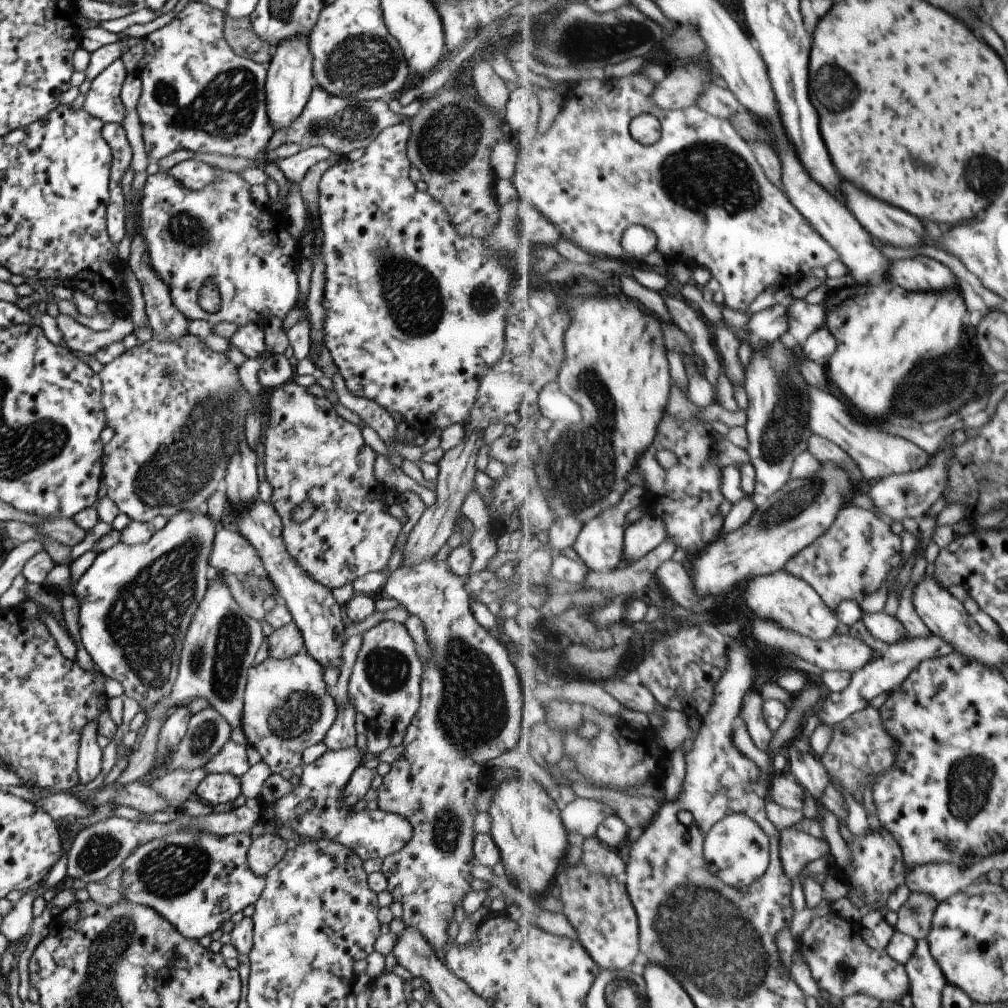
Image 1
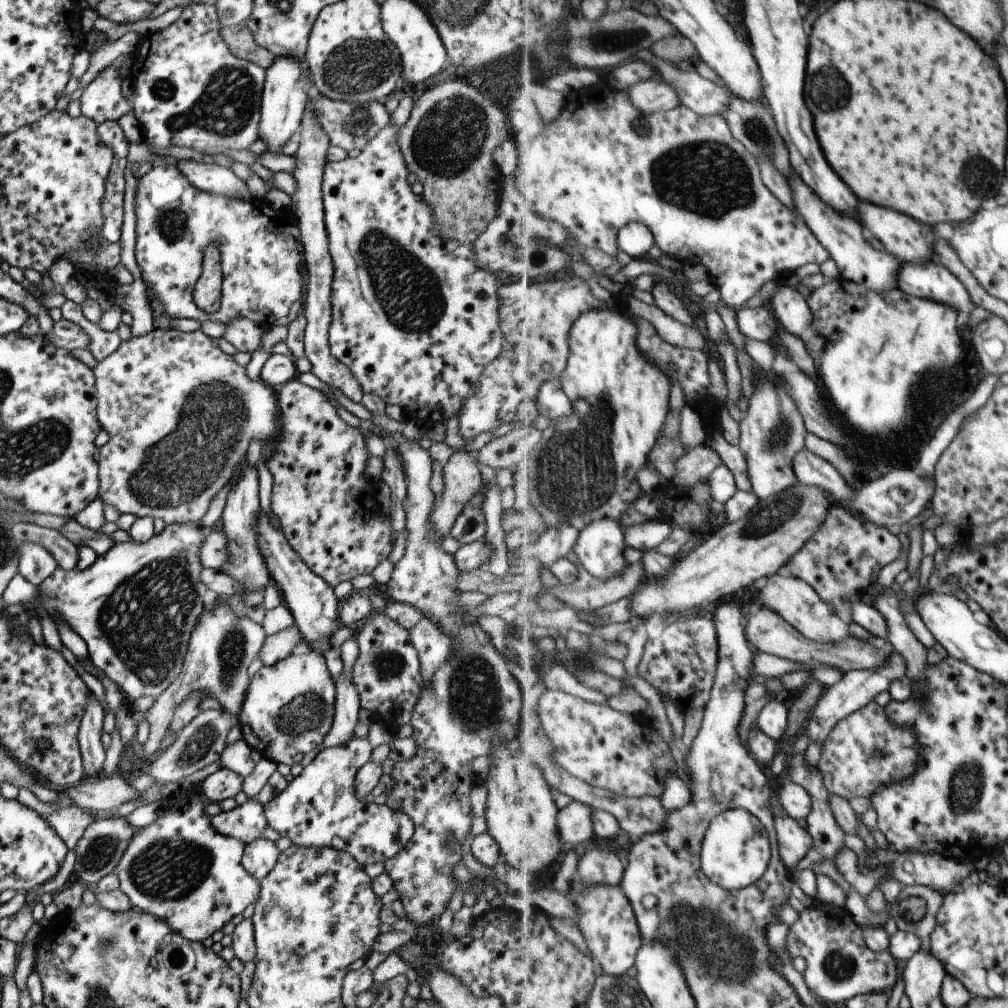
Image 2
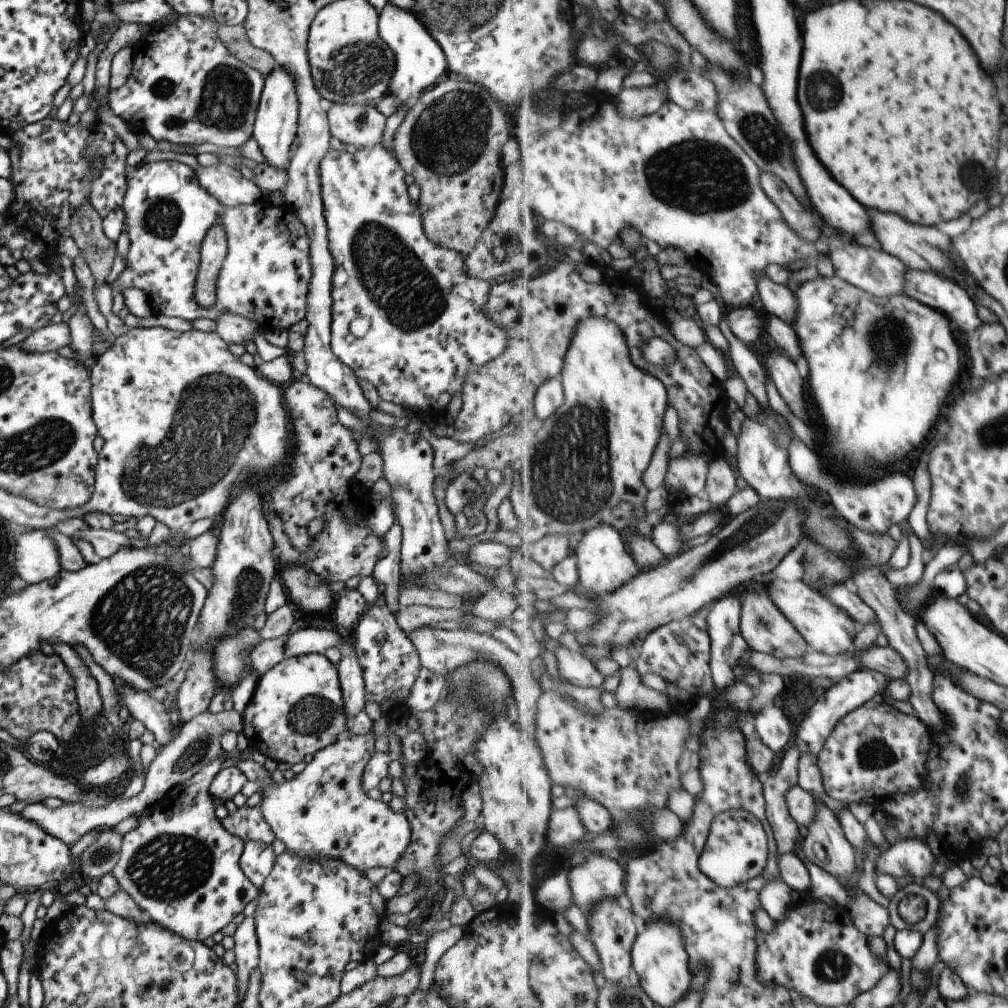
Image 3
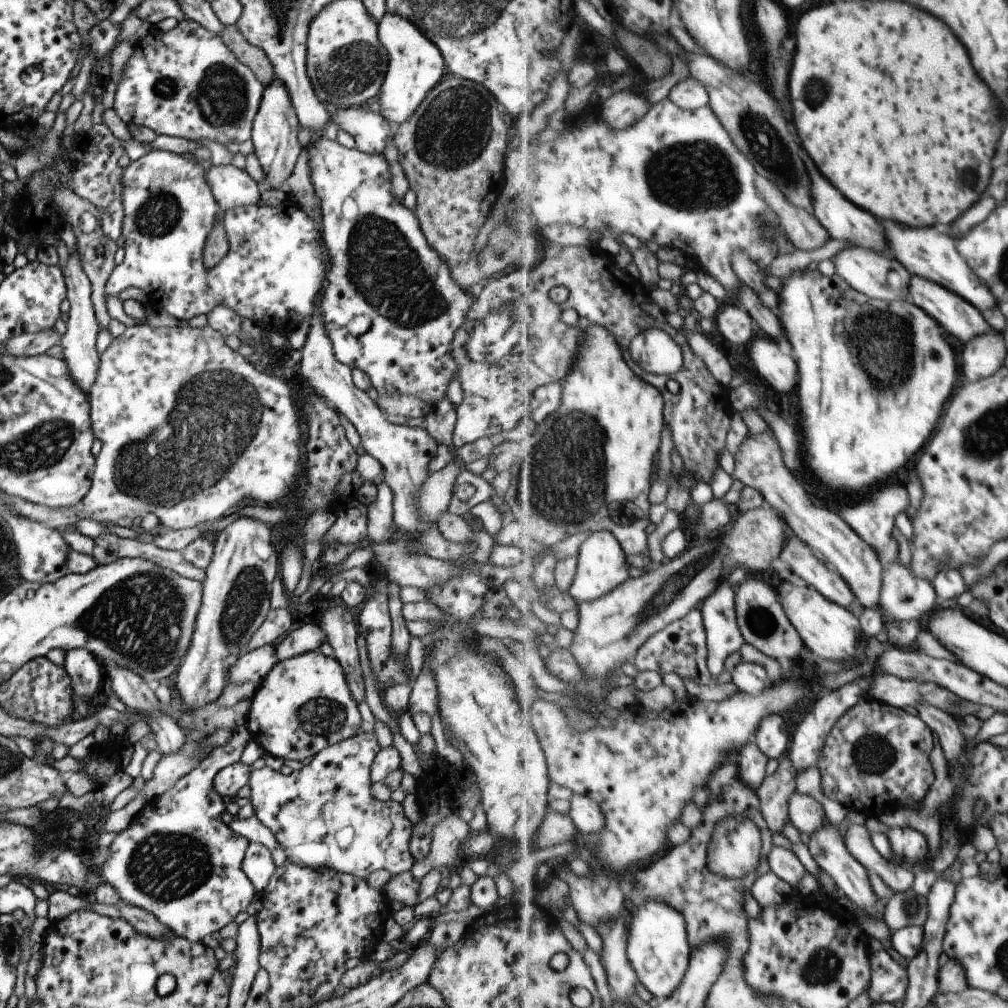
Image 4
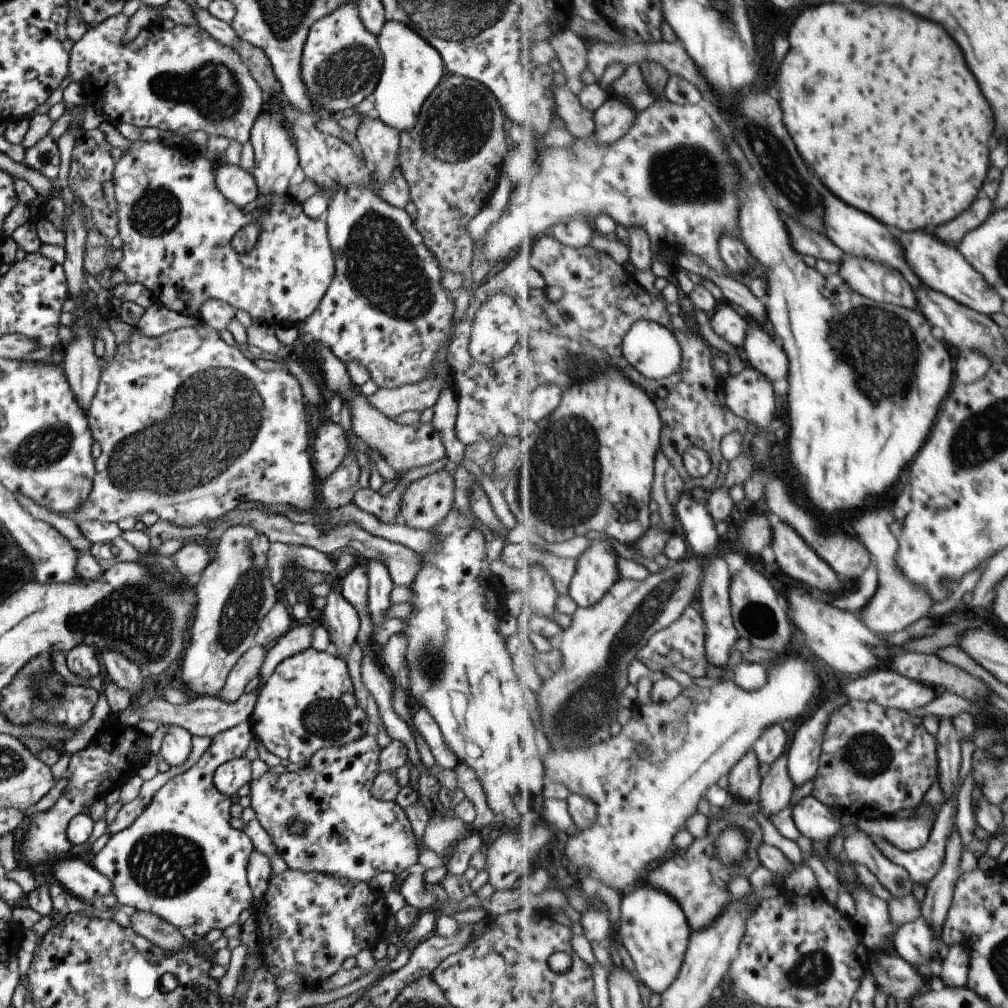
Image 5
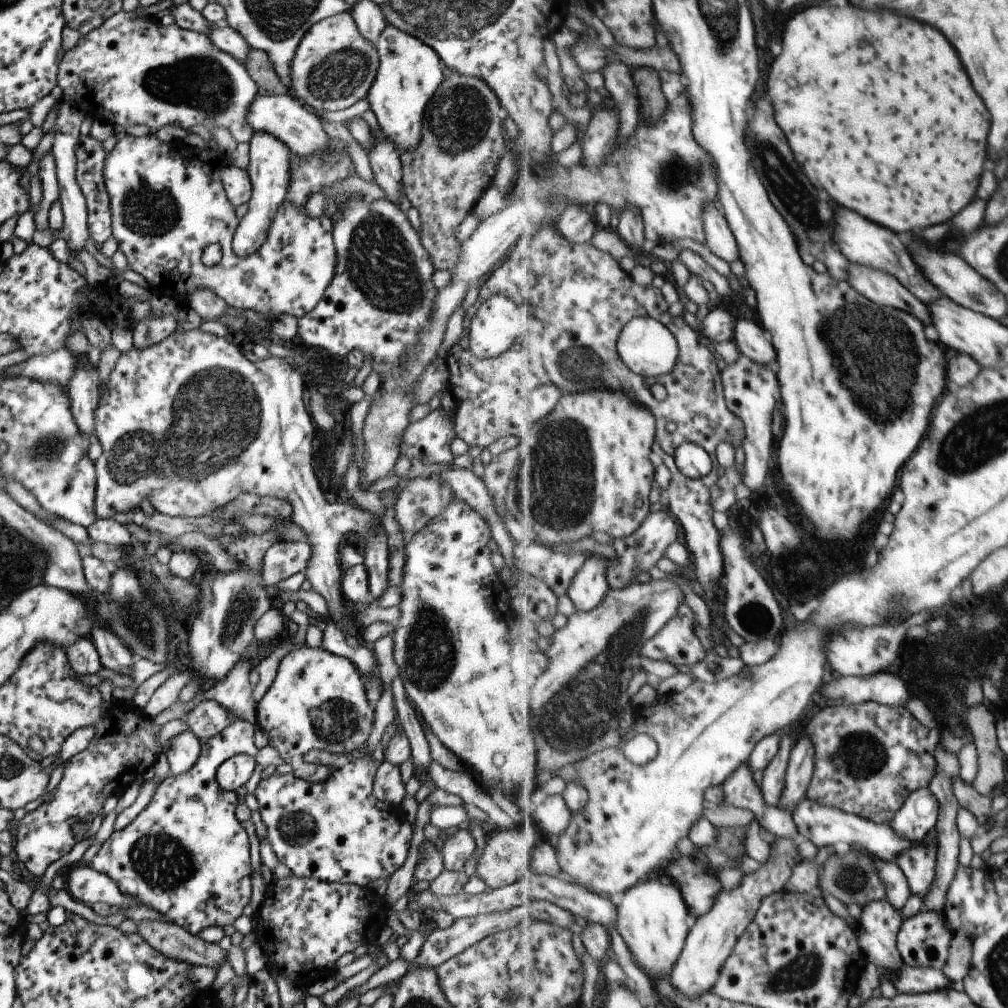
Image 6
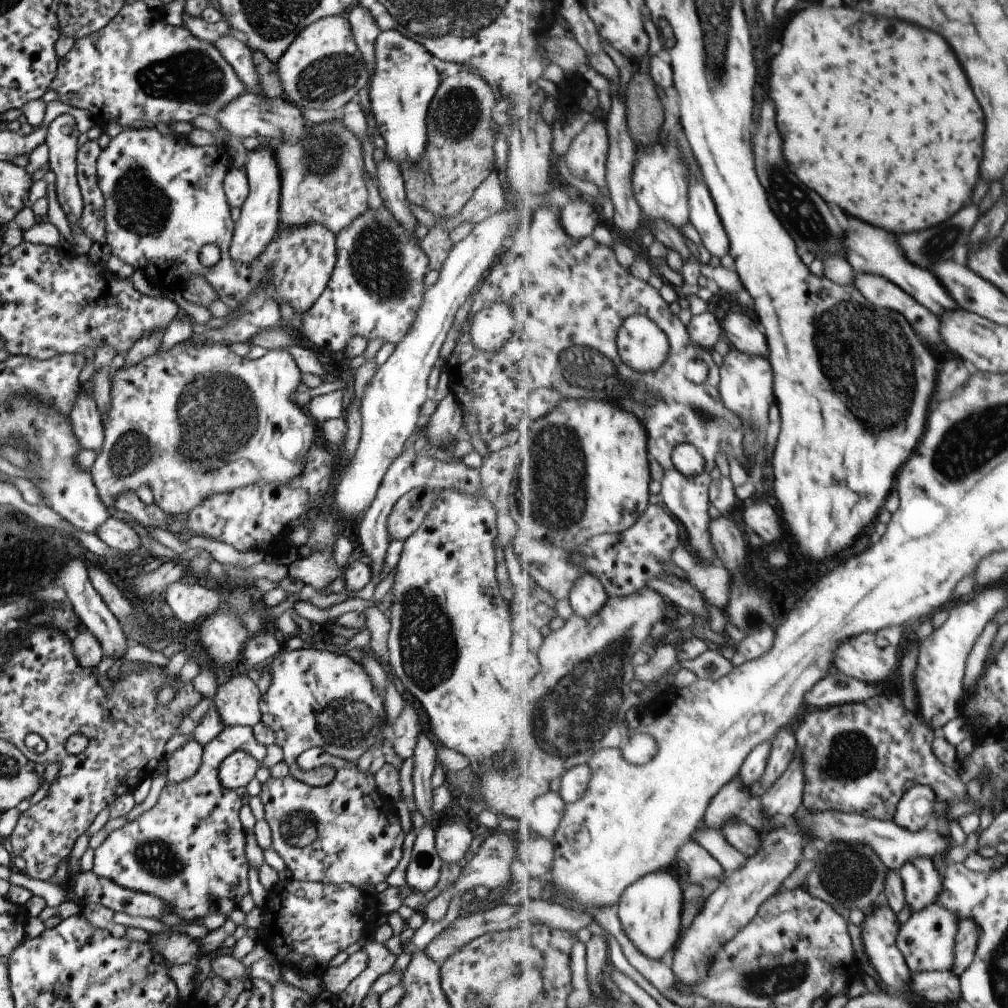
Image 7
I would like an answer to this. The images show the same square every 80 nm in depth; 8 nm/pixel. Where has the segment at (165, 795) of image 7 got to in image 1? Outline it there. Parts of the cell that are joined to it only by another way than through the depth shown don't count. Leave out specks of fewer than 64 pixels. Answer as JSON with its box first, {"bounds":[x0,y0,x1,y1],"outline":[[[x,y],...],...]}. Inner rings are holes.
{"bounds":[118,831,266,940],"outline":[[[182,831],[146,842],[122,862],[118,891],[123,900],[155,910],[181,936],[198,940],[259,898],[266,878],[248,867],[246,852],[251,838],[247,833],[217,836]]]}

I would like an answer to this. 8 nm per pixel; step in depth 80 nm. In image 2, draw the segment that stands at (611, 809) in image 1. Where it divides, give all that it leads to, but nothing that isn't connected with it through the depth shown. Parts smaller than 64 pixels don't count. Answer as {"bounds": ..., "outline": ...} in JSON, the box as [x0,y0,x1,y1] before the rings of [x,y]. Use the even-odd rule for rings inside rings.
{"bounds":[557,801,595,850],"outline":[[[574,801],[560,810],[557,816],[561,844],[566,850],[577,844],[587,843],[595,835],[593,828],[593,808],[580,801]]]}

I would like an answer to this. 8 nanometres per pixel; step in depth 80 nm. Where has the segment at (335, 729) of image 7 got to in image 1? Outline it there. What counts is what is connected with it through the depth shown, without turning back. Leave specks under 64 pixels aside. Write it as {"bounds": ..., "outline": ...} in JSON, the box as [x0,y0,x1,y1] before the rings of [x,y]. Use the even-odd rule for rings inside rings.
{"bounds":[240,651,336,775],"outline":[[[303,651],[284,659],[266,657],[257,665],[251,665],[248,669],[246,669],[246,685],[244,686],[240,729],[246,738],[246,744],[255,748],[255,750],[259,753],[260,761],[265,764],[265,766],[268,766],[270,775],[278,775],[279,772],[283,772],[283,770],[291,770],[292,768],[295,768],[295,766],[301,766],[301,752],[303,752],[307,746],[317,744],[317,742],[322,742],[326,730],[329,730],[329,727],[333,724],[334,718],[336,717],[336,705],[333,703],[333,693],[329,694],[329,692],[325,689],[325,684],[323,683],[323,672],[324,670],[322,666]]]}

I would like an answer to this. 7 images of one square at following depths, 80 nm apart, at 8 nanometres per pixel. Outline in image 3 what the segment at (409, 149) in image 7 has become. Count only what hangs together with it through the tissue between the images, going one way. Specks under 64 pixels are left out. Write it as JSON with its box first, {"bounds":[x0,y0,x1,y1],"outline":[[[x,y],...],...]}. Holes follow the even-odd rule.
{"bounds":[377,4,447,111],"outline":[[[393,4],[383,6],[378,13],[377,34],[393,54],[393,74],[389,78],[387,95],[391,95],[398,103],[396,111],[405,106],[409,108],[417,102],[420,94],[437,83],[447,64],[445,56],[439,48],[439,44],[429,36],[429,32],[423,28],[423,24],[407,10],[399,10]]]}

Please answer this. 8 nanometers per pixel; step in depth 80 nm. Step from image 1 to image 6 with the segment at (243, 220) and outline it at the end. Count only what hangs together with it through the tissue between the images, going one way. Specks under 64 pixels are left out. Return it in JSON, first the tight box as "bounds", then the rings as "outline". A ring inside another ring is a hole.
{"bounds":[103,134,336,323],"outline":[[[154,134],[127,135],[118,140],[105,157],[103,178],[110,202],[112,236],[126,258],[126,268],[137,272],[155,297],[170,297],[182,307],[187,306],[190,294],[197,289],[207,289],[226,306],[252,310],[264,315],[271,323],[279,314],[290,314],[296,319],[307,314],[319,302],[333,278],[336,256],[330,218],[325,215],[309,218],[285,200],[273,215],[259,248],[246,257],[234,254],[231,241],[238,223],[235,207],[227,200],[220,184],[217,153],[206,146],[193,147],[181,139],[161,142]],[[209,244],[220,246],[221,258],[217,264],[205,266],[199,257]]]}

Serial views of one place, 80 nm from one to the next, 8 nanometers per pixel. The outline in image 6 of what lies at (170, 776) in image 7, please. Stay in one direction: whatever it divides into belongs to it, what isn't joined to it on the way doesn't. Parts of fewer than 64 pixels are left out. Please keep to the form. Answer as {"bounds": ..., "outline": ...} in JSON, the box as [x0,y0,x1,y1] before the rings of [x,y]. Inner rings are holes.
{"bounds":[164,728,200,775],"outline":[[[187,728],[171,737],[170,745],[164,752],[169,771],[175,775],[185,772],[197,760],[200,753],[198,738]]]}

